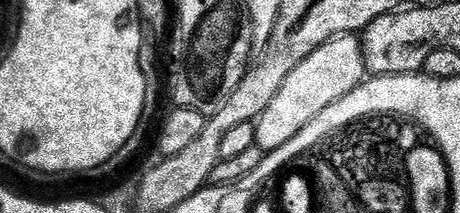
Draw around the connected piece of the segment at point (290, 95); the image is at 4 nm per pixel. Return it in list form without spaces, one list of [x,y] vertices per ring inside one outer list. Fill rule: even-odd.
[[[356,34],[346,36],[336,36],[328,40],[314,54],[306,58],[306,62],[298,62],[294,70],[286,77],[286,82],[282,82],[282,90],[274,94],[270,106],[257,120],[255,147],[261,148],[264,153],[278,150],[278,146],[286,146],[306,122],[314,122],[326,106],[334,106],[338,98],[346,98],[346,94],[356,91],[359,84],[363,84],[366,79],[366,69],[364,67],[364,52],[360,49],[361,37]]]

